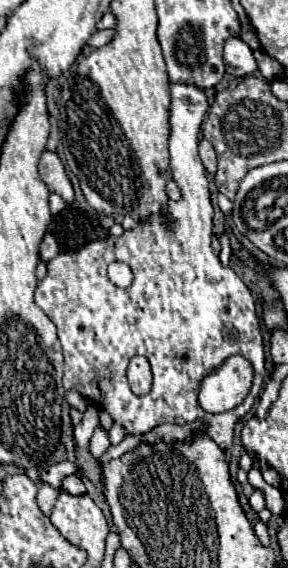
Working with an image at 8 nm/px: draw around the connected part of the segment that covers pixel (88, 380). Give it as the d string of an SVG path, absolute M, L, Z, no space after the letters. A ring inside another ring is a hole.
M170 84L170 94L172 94L172 104L170 104L170 132L172 132L172 134L170 134L170 166L172 166L174 180L178 182L178 186L180 186L180 190L182 190L182 200L180 200L180 202L168 202L168 216L170 216L170 218L168 218L168 224L170 224L170 226L166 228L166 222L162 222L160 218L154 218L154 220L150 220L150 222L138 224L138 226L132 228L132 230L126 230L126 232L124 232L122 236L118 236L118 238L116 238L116 236L108 236L108 238L104 238L104 240L94 240L94 242L86 244L86 246L80 248L78 252L72 252L72 254L62 252L62 254L58 254L54 260L48 262L48 276L38 284L38 288L36 288L36 292L34 292L34 302L46 312L46 316L48 316L48 318L54 322L54 326L58 328L58 338L60 338L62 352L64 352L64 388L66 388L66 390L78 390L84 398L88 398L90 402L94 402L94 406L108 410L110 416L112 416L112 420L118 422L118 424L124 428L126 434L144 434L144 432L148 432L148 430L160 426L160 424L166 424L166 422L184 426L184 424L190 424L190 422L200 420L200 422L206 422L208 428L202 430L202 432L192 432L192 436L190 436L188 440L196 440L196 438L200 438L200 436L208 436L208 438L212 438L222 450L228 450L228 448L232 446L232 440L234 440L234 424L238 422L240 414L248 414L248 410L252 408L252 404L254 404L256 398L258 398L258 392L260 392L260 386L262 386L262 378L264 378L264 372L266 372L266 368L264 368L264 342L262 342L260 322L258 322L258 318L256 318L256 306L254 306L254 300L252 300L250 290L246 288L246 284L238 278L238 274L236 274L232 268L228 268L228 266L224 266L224 264L220 262L220 258L214 254L214 250L212 250L212 246L210 246L210 244L212 244L212 238L214 238L214 232L212 232L212 204L210 204L210 192L208 192L206 170L204 170L204 166L202 166L202 162L200 162L200 156L198 156L198 132L200 132L200 124L202 124L202 120L204 120L204 114L208 112L208 98L206 98L206 94L204 94L200 88L186 86L186 84ZM110 262L124 262L124 264L128 264L128 266L132 268L134 282L132 282L130 288L126 288L126 290L116 288L116 286L108 280L106 268L108 268ZM136 354L144 356L144 358L150 362L150 368L152 368L152 388L150 388L150 392L148 392L146 396L136 396L136 394L132 394L130 384L128 384L128 380L126 380L128 362L130 362L130 358L136 356ZM234 354L244 356L246 360L250 360L250 364L252 364L252 368L254 368L254 378L252 378L250 392L248 392L246 400L244 400L240 406L236 406L236 408L232 408L232 410L228 410L228 412L224 412L224 414L208 414L208 412L202 410L200 404L198 404L200 382L202 382L202 378L206 378L210 372L214 372L216 368L220 368L220 366L224 364L226 358L230 358L230 356L234 356Z

